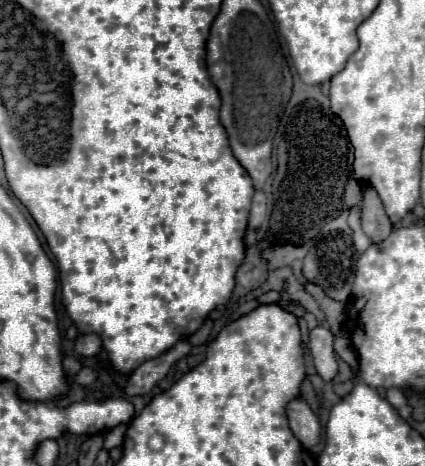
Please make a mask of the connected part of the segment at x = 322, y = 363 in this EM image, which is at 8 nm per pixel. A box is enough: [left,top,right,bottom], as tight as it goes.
[310,325,338,381]

